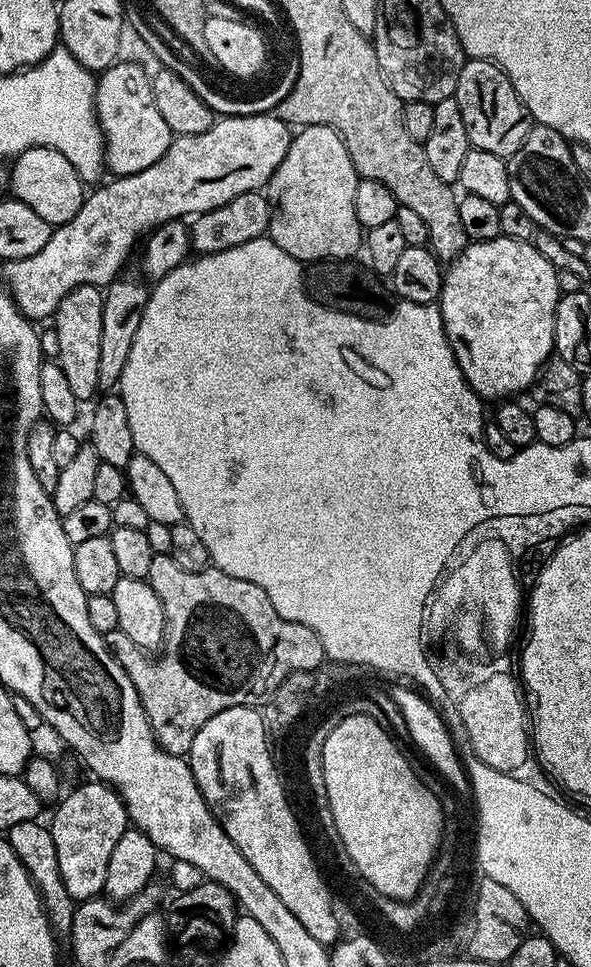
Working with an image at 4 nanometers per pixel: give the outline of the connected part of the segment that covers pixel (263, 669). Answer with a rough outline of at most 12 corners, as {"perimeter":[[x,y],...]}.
{"perimeter":[[153,555],[164,656],[106,643],[152,735],[204,723],[325,663],[266,590]]}

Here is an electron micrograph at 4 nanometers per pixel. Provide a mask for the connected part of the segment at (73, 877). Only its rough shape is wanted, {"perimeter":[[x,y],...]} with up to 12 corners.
{"perimeter":[[103,782],[78,785],[50,819],[62,882],[77,902],[103,893],[130,827]]}

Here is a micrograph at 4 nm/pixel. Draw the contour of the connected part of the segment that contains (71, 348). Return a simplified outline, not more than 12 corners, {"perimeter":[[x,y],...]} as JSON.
{"perimeter":[[89,284],[62,298],[56,360],[74,398],[101,391],[104,292]]}

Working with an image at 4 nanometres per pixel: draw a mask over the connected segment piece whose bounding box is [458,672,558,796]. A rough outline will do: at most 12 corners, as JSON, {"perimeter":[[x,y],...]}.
{"perimeter":[[496,672],[458,700],[474,754],[556,796],[530,743],[522,684]]}

